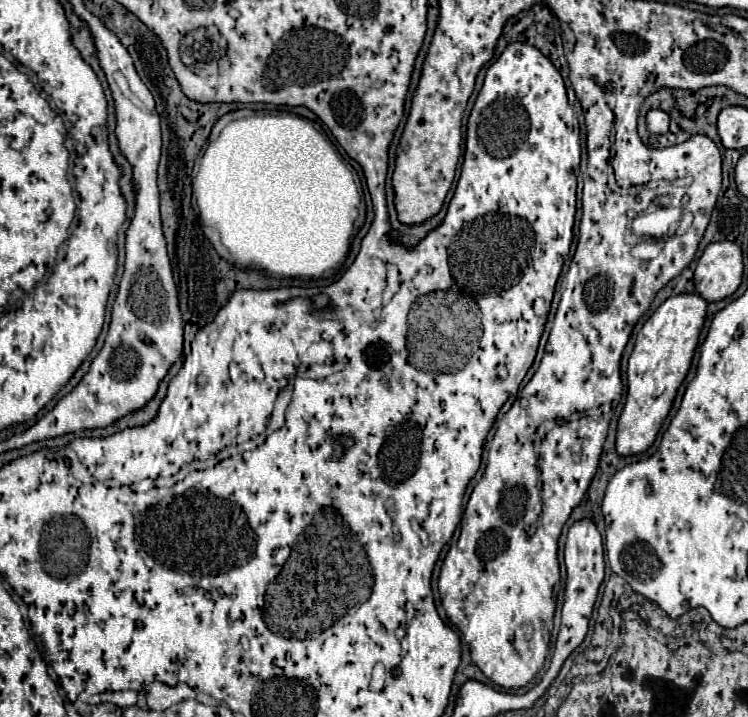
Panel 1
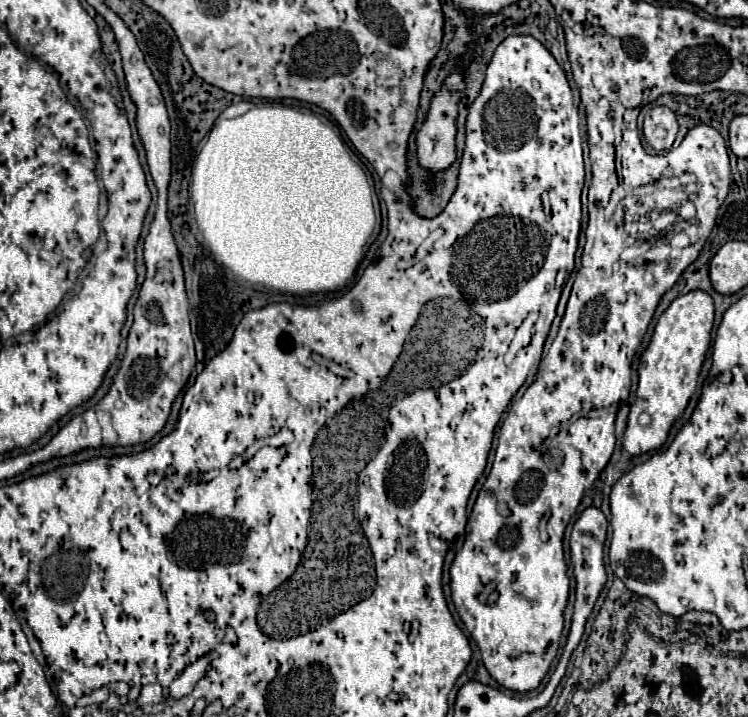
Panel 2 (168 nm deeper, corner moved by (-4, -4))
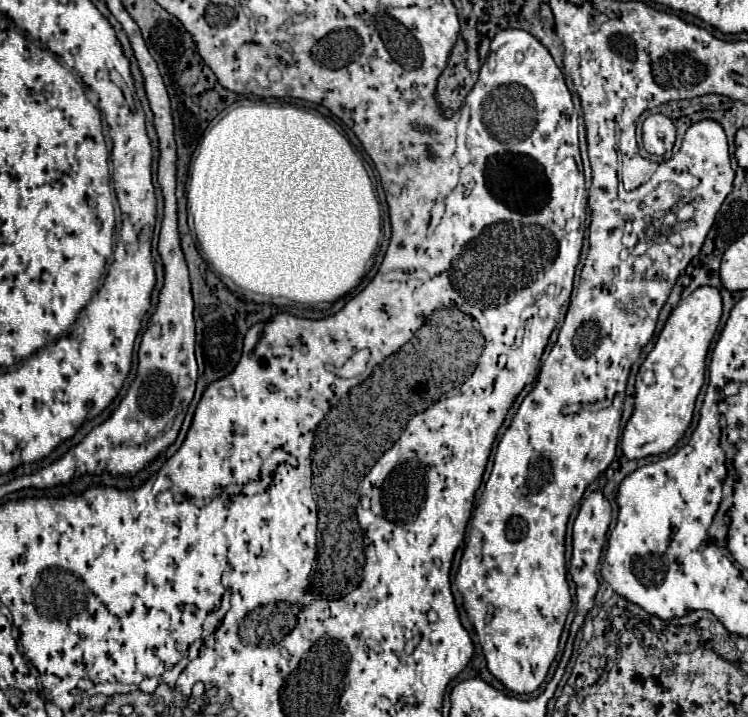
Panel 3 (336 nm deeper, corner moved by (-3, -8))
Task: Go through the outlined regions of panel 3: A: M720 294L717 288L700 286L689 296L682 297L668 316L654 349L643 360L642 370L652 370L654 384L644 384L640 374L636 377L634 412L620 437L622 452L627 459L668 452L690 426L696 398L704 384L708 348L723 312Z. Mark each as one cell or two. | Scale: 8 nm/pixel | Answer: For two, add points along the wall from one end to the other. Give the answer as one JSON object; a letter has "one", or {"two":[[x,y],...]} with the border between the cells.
{"A":"one"}

